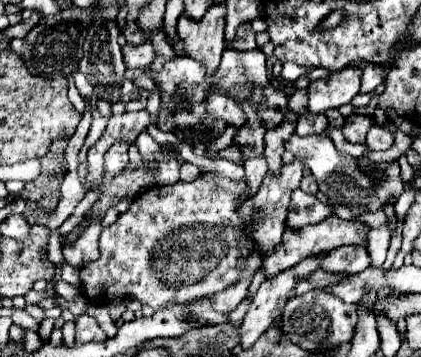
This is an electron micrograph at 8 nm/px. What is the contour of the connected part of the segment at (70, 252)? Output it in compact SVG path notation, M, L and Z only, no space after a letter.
M92 224L92 228L86 228L82 232L80 240L76 240L72 244L72 248L68 248L68 246L62 248L64 260L68 264L72 264L74 268L80 268L84 262L96 260L100 256L100 252L98 252L98 236L100 236L100 232L102 232L100 224Z

